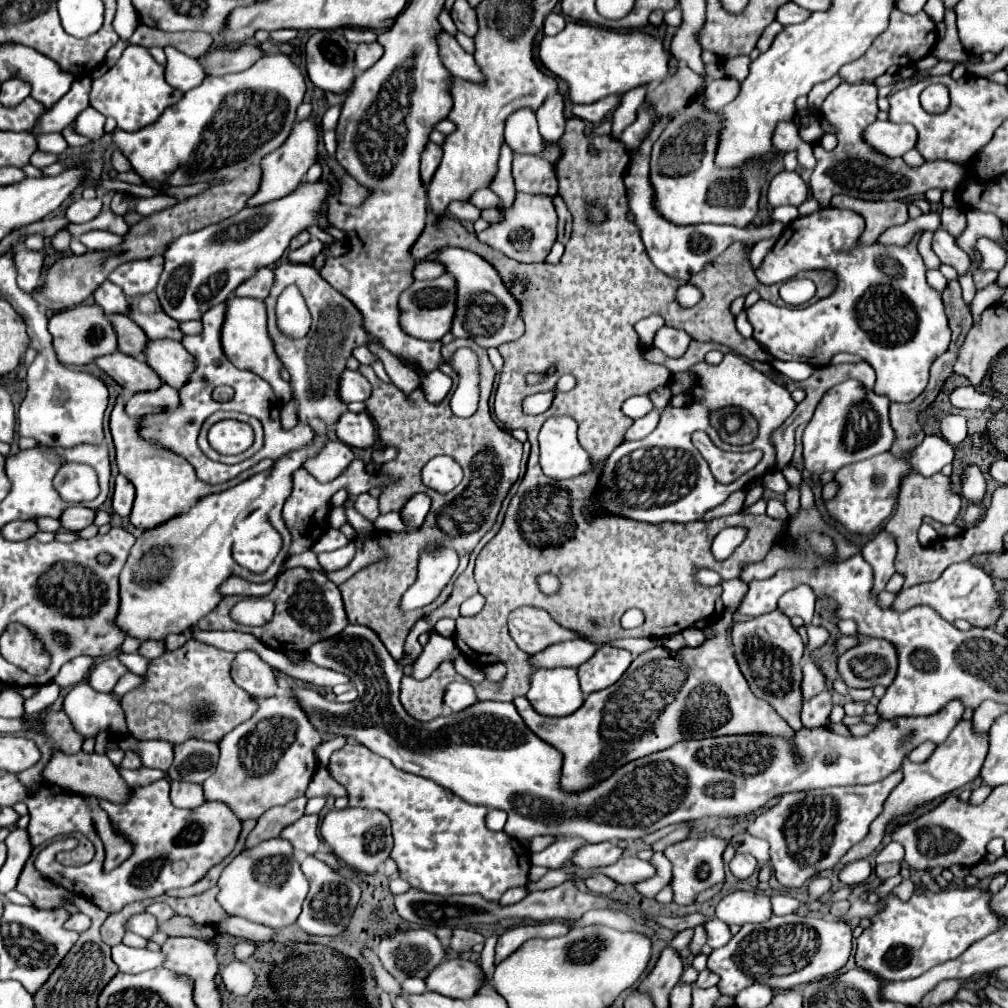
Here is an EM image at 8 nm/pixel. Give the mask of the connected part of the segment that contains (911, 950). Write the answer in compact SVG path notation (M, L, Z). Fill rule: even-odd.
M917 882L909 900L899 900L889 892L883 900L883 910L871 916L871 926L857 940L855 962L887 982L911 980L933 968L935 964L961 956L975 940L983 940L1003 926L1003 916L991 908L991 892L969 886L949 886L931 892Z

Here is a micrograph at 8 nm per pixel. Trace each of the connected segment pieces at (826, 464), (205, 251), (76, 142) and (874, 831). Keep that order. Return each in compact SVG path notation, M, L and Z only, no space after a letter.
M845 380L823 394L811 422L805 428L803 466L815 476L823 472L837 472L847 464L887 452L893 438L895 434L889 426L889 400L863 388L859 380Z
M303 180L295 192L279 200L245 208L215 226L173 240L163 254L165 268L155 290L165 314L179 322L199 320L209 308L225 302L243 280L263 266L273 266L297 234L319 226L325 206L333 196L335 188L327 180Z
M74 122L62 131L62 135L70 147L80 147L92 142L92 140L78 134L75 131Z
M961 720L953 728L953 732L947 736L947 740L939 744L935 748L935 752L923 764L913 764L905 758L905 762L903 762L903 774L905 774L903 782L891 792L891 796L889 796L889 800L883 808L883 814L877 816L875 824L871 824L871 830L869 830L867 838L861 840L859 844L851 846L849 852L841 858L841 864L846 865L849 862L855 862L855 860L861 860L861 858L869 858L879 848L891 818L901 816L901 814L911 814L919 804L927 804L933 798L939 798L943 794L949 794L949 792L953 792L953 790L957 790L965 784L973 782L981 772L983 760L987 756L987 748L989 748L989 736L985 732L975 732L971 720Z

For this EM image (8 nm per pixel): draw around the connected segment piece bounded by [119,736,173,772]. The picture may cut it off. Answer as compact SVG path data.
M125 736L123 740L119 740L119 748L123 748L125 752L127 750L137 752L143 766L147 766L147 768L159 768L159 770L167 772L167 768L173 762L173 746L163 740L141 742L141 740L135 740L133 736Z

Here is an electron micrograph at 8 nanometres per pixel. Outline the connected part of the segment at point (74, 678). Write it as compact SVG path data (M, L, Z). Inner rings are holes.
M79 656L79 658L69 660L69 662L59 670L59 674L55 676L53 682L55 682L57 686L61 686L61 688L77 684L77 682L81 682L81 680L87 676L87 672L89 672L89 668L93 666L93 662L95 662L95 658L89 658L89 656Z

